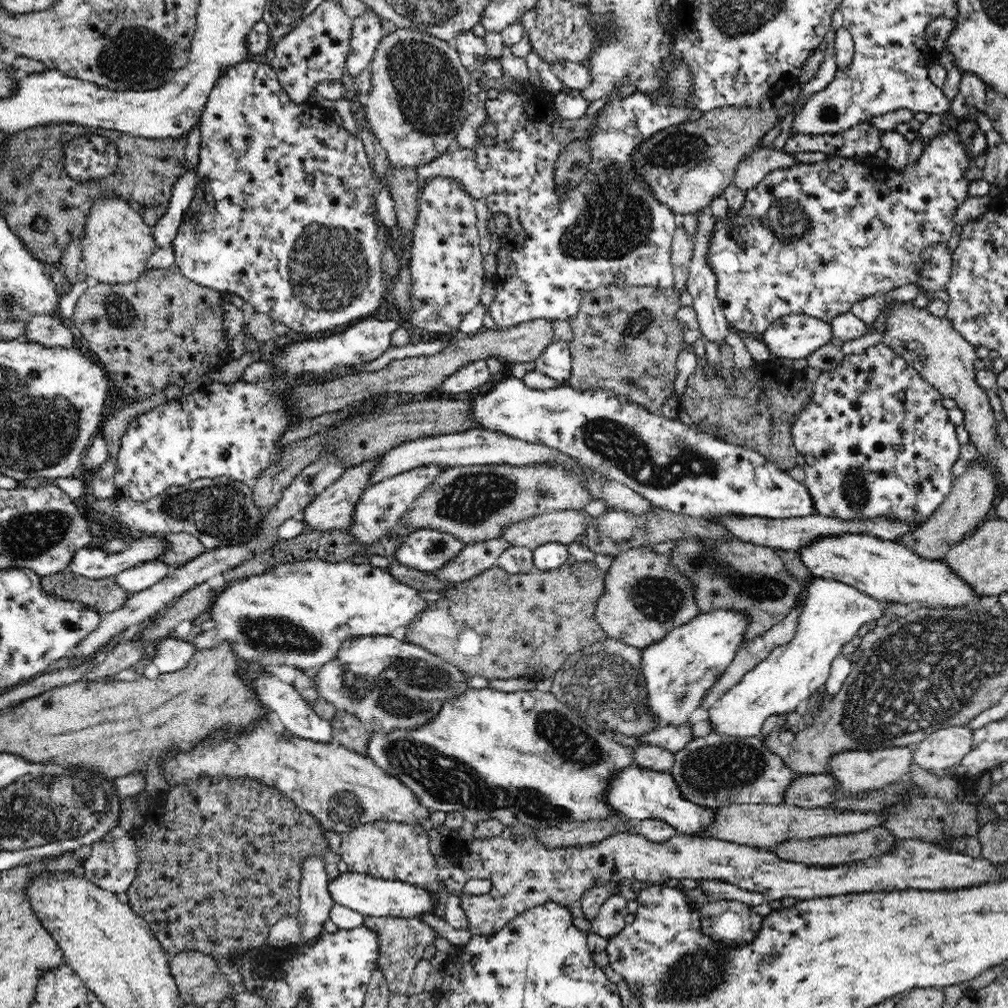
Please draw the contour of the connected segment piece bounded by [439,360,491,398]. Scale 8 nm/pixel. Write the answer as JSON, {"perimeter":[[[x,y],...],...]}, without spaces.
{"perimeter":[[[474,361],[462,366],[458,372],[444,379],[439,390],[446,397],[464,397],[474,388],[486,384],[490,380],[490,375],[485,361]]]}

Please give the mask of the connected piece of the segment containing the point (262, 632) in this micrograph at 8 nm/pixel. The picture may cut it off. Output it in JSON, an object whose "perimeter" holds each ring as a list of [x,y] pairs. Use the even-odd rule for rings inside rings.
{"perimeter":[[[302,559],[275,566],[264,574],[250,578],[238,579],[228,588],[220,589],[222,592],[216,596],[216,604],[210,609],[212,616],[216,614],[216,628],[212,627],[202,636],[196,636],[194,642],[198,648],[212,648],[224,640],[230,640],[234,642],[234,651],[239,657],[262,668],[270,664],[288,664],[298,670],[312,672],[332,660],[346,640],[364,636],[392,636],[403,640],[408,626],[432,604],[418,595],[418,589],[396,580],[387,569],[374,567],[370,562],[359,565],[350,560],[328,562]],[[276,624],[292,626],[286,626],[284,634],[276,638]]]}

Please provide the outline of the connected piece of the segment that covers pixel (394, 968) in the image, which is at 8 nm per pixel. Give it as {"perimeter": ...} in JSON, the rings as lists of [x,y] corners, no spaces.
{"perimeter":[[[365,917],[363,924],[379,936],[379,955],[376,963],[377,968],[386,977],[390,991],[406,995],[413,970],[422,959],[424,949],[432,945],[439,934],[420,918]]]}

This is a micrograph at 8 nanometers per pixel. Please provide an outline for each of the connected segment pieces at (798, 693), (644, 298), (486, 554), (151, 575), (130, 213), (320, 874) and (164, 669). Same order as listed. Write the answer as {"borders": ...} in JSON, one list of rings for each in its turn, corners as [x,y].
{"borders":[[[[815,577],[807,586],[805,593],[804,607],[798,620],[797,632],[792,641],[784,644],[762,659],[752,671],[740,680],[730,691],[726,691],[719,698],[709,703],[708,720],[712,723],[714,734],[724,734],[726,736],[736,736],[737,738],[749,738],[758,736],[762,732],[762,724],[766,722],[768,716],[781,716],[782,714],[794,715],[798,704],[804,703],[812,694],[823,689],[830,677],[831,664],[834,659],[841,654],[842,647],[846,642],[850,642],[858,634],[858,628],[870,620],[884,618],[884,604],[872,598],[868,594],[860,592],[857,588],[852,588],[843,581],[826,580]]],[[[608,285],[587,292],[579,304],[579,311],[569,320],[573,330],[569,342],[571,352],[571,375],[565,382],[568,386],[582,390],[604,389],[614,392],[623,400],[630,401],[659,414],[666,398],[674,396],[674,378],[678,374],[676,362],[680,352],[688,345],[682,333],[682,323],[676,317],[681,302],[674,287],[658,288],[644,285],[624,287]]],[[[503,538],[492,539],[464,548],[442,570],[432,572],[442,582],[461,583],[473,576],[478,576],[484,570],[496,566],[498,557],[508,547],[512,547]]],[[[163,560],[160,562],[140,563],[136,566],[123,570],[115,576],[115,581],[126,590],[126,593],[133,595],[140,592],[165,576],[169,575],[170,565]]],[[[102,194],[93,206],[89,209],[88,216],[85,221],[84,232],[80,236],[80,247],[82,247],[82,270],[88,276],[90,281],[122,284],[128,281],[138,280],[147,271],[146,265],[149,258],[158,249],[152,227],[144,222],[144,219],[138,214],[134,208],[130,207],[122,197],[116,194]]],[[[311,856],[311,859],[304,862],[300,879],[298,914],[304,943],[315,941],[325,932],[323,924],[329,919],[335,903],[328,893],[329,879],[322,857]]],[[[164,638],[154,645],[153,663],[161,674],[183,670],[190,664],[196,648],[191,639],[186,641],[177,638]]]]}

